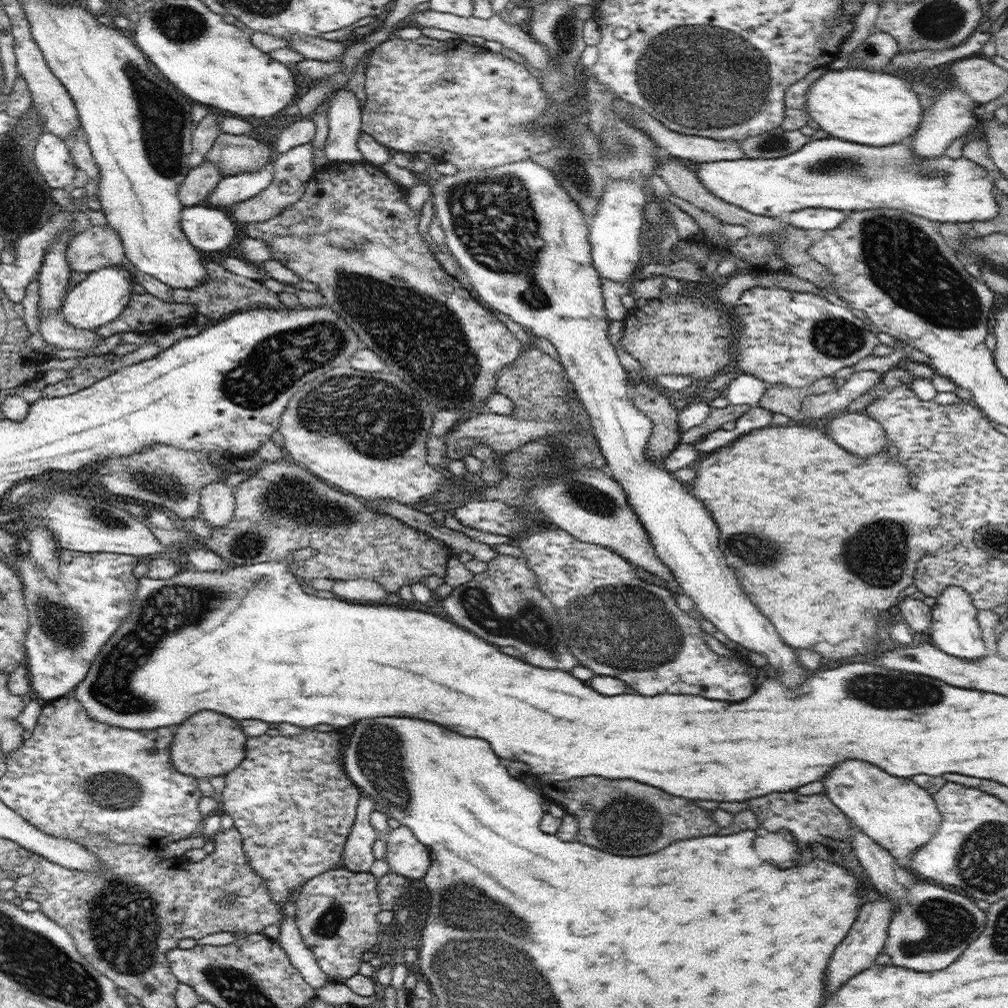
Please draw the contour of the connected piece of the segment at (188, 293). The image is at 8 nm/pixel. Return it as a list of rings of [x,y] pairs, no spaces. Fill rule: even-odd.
[[[204,262],[206,267],[206,282],[196,286],[196,288],[171,288],[172,297],[177,303],[192,304],[196,306],[197,312],[206,315],[208,318],[214,318],[215,321],[226,320],[232,314],[256,310],[256,308],[281,308],[282,302],[278,295],[272,292],[260,280],[252,280],[234,274],[234,272],[220,266],[216,262]]]

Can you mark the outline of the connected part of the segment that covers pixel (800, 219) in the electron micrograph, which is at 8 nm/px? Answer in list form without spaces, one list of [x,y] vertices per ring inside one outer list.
[[[803,208],[791,212],[791,225],[804,230],[820,229],[832,230],[846,219],[846,212],[831,208]]]

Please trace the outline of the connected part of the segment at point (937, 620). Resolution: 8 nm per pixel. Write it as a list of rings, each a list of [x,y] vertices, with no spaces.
[[[947,587],[940,597],[936,598],[931,610],[932,622],[928,634],[932,637],[934,646],[950,656],[966,658],[966,660],[978,660],[988,654],[982,639],[982,630],[978,625],[978,609],[968,592],[961,587]]]

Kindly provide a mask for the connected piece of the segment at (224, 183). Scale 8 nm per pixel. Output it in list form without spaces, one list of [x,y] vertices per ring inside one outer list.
[[[274,161],[266,162],[260,172],[244,172],[236,176],[225,176],[214,192],[209,194],[207,205],[233,207],[236,203],[248,200],[270,185],[274,176]]]

